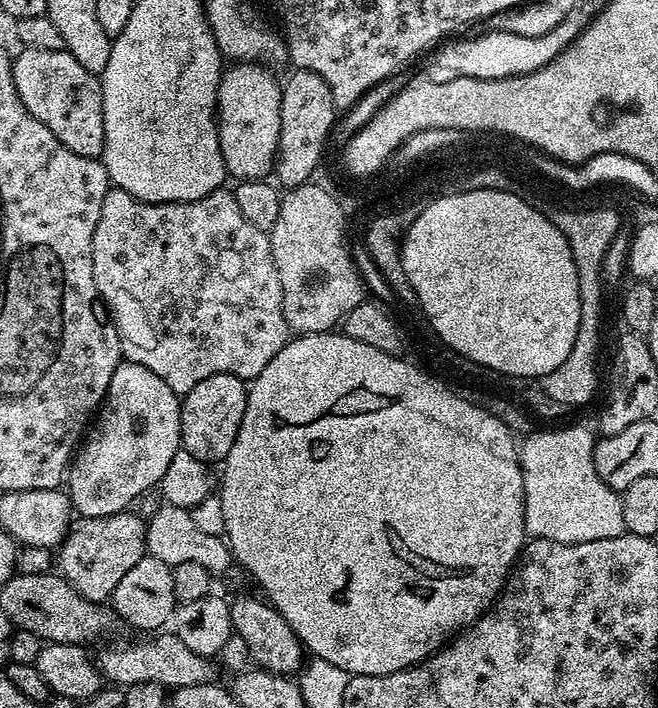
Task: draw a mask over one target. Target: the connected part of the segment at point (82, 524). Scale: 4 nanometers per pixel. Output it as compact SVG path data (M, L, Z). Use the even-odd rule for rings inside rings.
M125 510L109 516L86 516L77 519L68 529L67 537L58 548L58 572L74 590L97 602L111 601L114 586L146 555L147 523L145 517L135 516L135 511Z

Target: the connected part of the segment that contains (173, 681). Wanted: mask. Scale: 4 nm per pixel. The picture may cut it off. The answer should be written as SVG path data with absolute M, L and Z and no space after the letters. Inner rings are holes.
M164 630L138 639L134 644L116 644L113 648L101 650L98 667L105 681L116 686L154 682L163 684L165 689L175 690L182 686L215 684L221 679L215 659L194 654L194 650L190 650L190 646L184 645L171 631Z

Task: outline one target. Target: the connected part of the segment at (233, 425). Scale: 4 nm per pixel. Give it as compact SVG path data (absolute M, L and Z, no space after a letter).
M214 374L210 378L202 378L194 390L183 393L180 402L180 443L202 463L212 466L223 462L226 454L230 454L230 446L234 446L234 438L238 438L238 426L242 426L242 414L246 414L248 405L248 384L239 380L234 374Z

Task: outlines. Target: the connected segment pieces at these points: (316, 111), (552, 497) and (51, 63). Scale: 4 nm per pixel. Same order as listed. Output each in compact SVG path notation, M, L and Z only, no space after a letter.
M299 68L292 71L281 87L279 150L274 165L277 181L286 188L307 183L319 164L328 136L336 126L338 109L330 92L330 86L313 71Z
M572 424L569 428L548 428L545 432L533 430L523 440L518 451L524 483L524 531L529 537L577 544L625 535L621 493L606 486L606 482L598 478L598 470L594 470L594 435L592 436L590 429L583 428L580 424Z
M21 47L15 53L12 61L12 77L18 98L74 154L82 154L86 158L100 158L104 154L104 115L102 114L102 90L100 89L100 76L97 73L86 70L86 66L78 63L78 58L74 58L65 50L34 50L33 48Z

